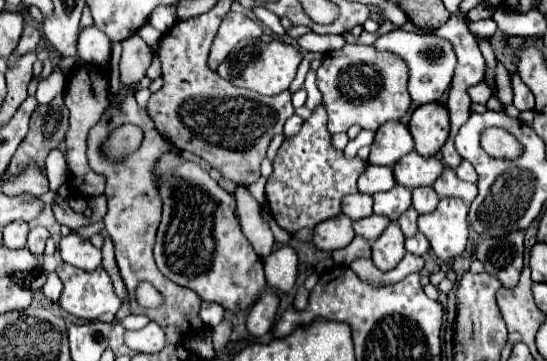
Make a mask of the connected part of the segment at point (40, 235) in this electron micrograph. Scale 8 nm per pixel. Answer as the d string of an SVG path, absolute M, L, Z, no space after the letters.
M34 227L34 229L30 229L30 233L28 233L28 243L26 243L26 247L34 253L34 255L40 255L42 251L44 251L44 245L46 245L46 239L48 239L50 235L48 235L48 231L44 229L44 227Z

